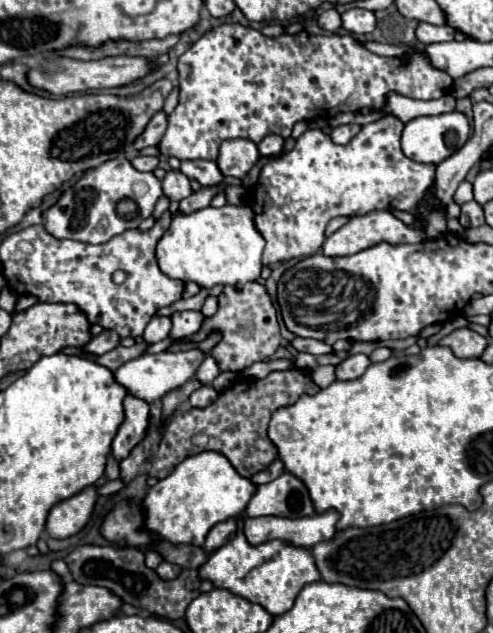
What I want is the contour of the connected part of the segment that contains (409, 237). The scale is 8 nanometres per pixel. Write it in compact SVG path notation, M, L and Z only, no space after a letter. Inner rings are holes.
M374 210L370 214L364 216L354 216L346 226L342 226L340 230L336 230L332 236L326 238L322 252L326 256L350 256L356 252L362 252L366 248L372 248L376 244L388 242L388 244L406 244L406 242L422 242L426 240L426 234L422 230L412 230L410 226L406 226L404 222L400 222L398 218L394 218L388 210Z

